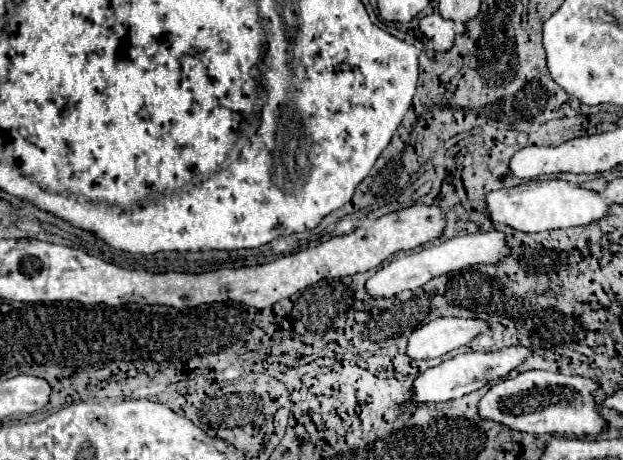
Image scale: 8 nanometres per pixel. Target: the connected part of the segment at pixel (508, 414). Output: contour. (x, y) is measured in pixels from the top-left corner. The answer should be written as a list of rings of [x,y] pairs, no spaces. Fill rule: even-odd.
[[[527,370],[515,378],[507,378],[499,384],[493,384],[477,402],[481,418],[491,422],[501,422],[517,432],[531,434],[563,434],[563,436],[583,436],[599,434],[605,430],[605,422],[595,410],[591,392],[597,390],[597,384],[583,376],[565,376],[559,372],[545,370]]]

